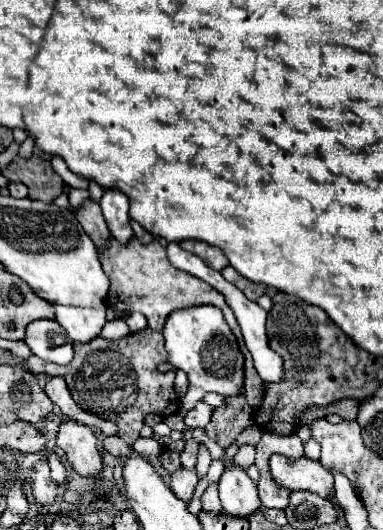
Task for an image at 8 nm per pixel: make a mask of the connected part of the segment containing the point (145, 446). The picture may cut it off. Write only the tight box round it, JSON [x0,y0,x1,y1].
[133,437,163,457]

